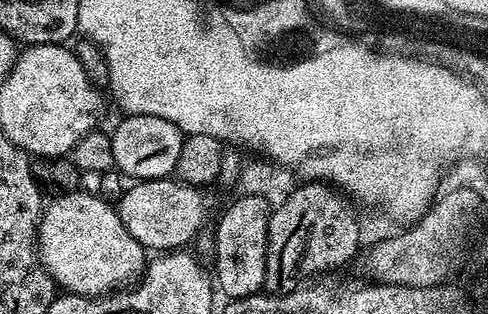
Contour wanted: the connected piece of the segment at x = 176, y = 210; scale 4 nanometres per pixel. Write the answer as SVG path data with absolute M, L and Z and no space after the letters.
M175 177L155 178L145 182L136 180L132 186L118 201L118 209L122 224L126 224L126 232L138 240L138 244L143 246L148 252L171 252L187 247L187 242L199 232L204 226L204 221L208 218L208 198L203 189L198 186L188 186L186 183L177 180Z

